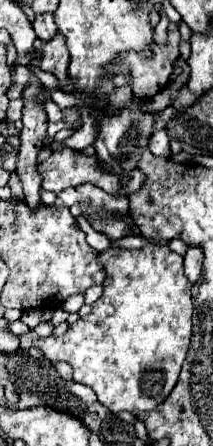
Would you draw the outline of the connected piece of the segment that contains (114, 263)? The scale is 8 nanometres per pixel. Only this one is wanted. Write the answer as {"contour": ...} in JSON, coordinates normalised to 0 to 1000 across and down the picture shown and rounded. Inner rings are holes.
{"contour":[[[695,547],[657,561],[507,556],[488,565],[460,565],[460,587],[498,610],[498,623],[479,637],[488,659],[432,682],[432,700],[357,717],[300,753],[178,758],[141,740],[94,753],[94,780],[131,785],[169,776],[254,816],[310,807],[347,825],[347,852],[423,865],[451,879],[460,897],[535,928],[582,919],[620,928],[732,919],[798,888],[808,870],[836,857],[836,839],[901,753],[901,637],[864,619],[854,574],[808,565],[789,552]]]}

